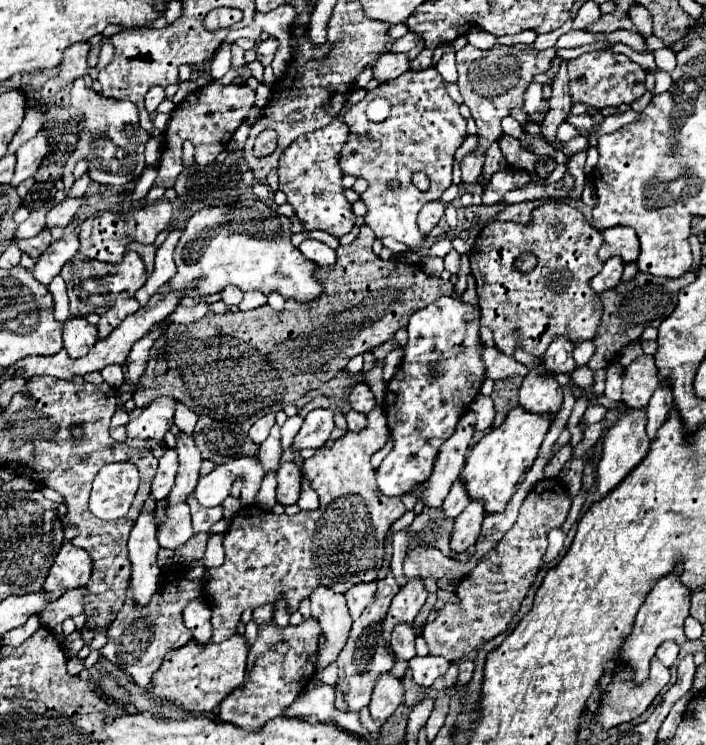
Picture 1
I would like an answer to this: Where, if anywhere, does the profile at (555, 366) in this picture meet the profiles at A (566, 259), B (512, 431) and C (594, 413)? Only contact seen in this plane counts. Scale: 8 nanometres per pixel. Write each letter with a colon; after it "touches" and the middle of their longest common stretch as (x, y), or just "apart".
A: touches (558, 337)
B: apart
C: apart

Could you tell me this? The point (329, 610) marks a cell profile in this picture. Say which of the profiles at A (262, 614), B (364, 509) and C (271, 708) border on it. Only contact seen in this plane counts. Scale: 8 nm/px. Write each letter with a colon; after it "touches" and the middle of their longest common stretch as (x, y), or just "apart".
A: apart
B: touches (326, 587)
C: touches (316, 658)

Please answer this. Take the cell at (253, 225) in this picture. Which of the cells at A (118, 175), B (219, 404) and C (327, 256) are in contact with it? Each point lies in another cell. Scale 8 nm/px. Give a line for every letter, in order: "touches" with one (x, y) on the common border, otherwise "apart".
A: apart
B: touches (315, 299)
C: touches (306, 257)

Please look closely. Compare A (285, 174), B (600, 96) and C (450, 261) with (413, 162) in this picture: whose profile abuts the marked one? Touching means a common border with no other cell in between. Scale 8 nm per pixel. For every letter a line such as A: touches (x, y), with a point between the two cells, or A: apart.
A: touches (343, 145)
B: apart
C: apart

